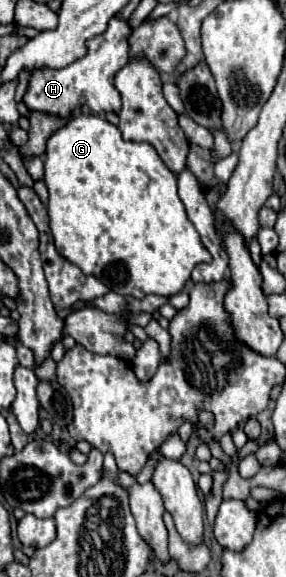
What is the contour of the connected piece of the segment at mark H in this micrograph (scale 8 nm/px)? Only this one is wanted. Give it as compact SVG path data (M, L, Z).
M113 17L109 21L109 27L103 35L91 39L87 43L89 51L85 57L69 63L63 69L39 69L31 73L29 89L23 97L23 103L31 111L47 111L61 117L67 117L77 105L87 105L93 113L101 111L119 111L121 107L121 95L115 89L113 77L115 73L129 63L129 37L133 27L127 19Z

